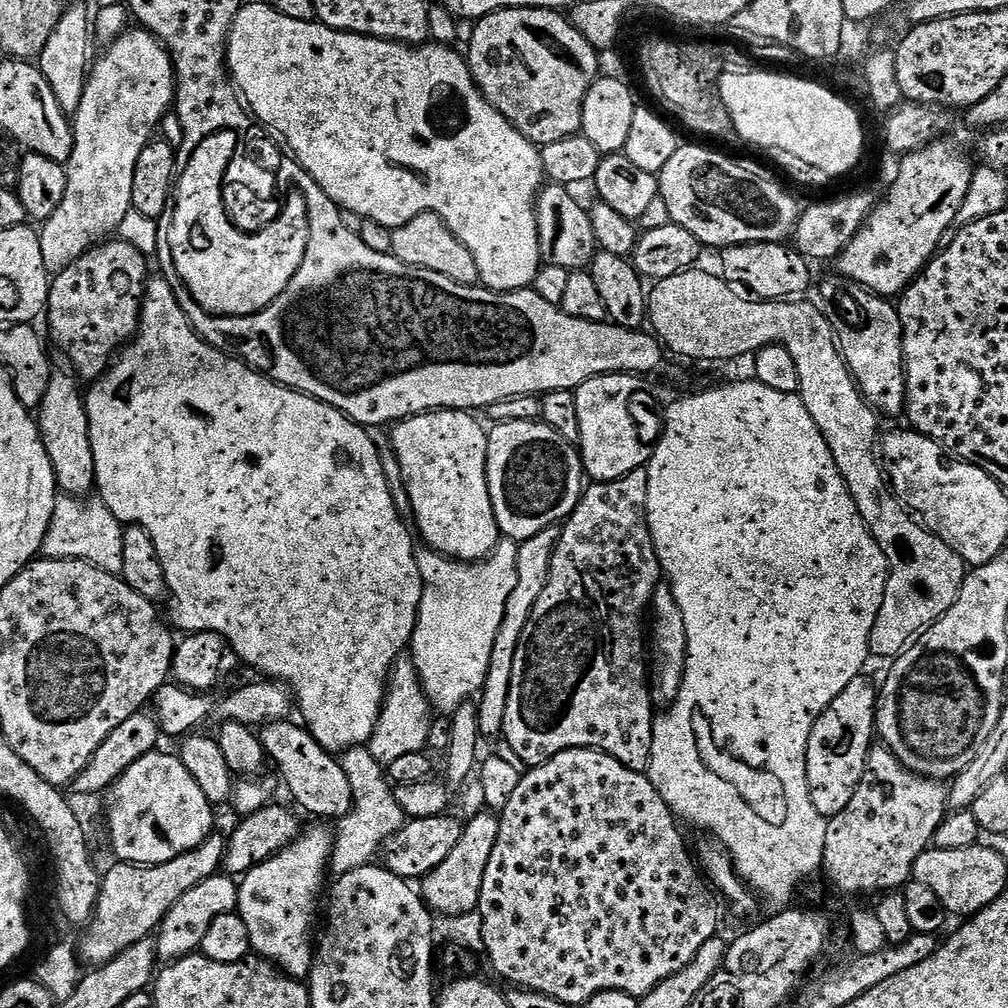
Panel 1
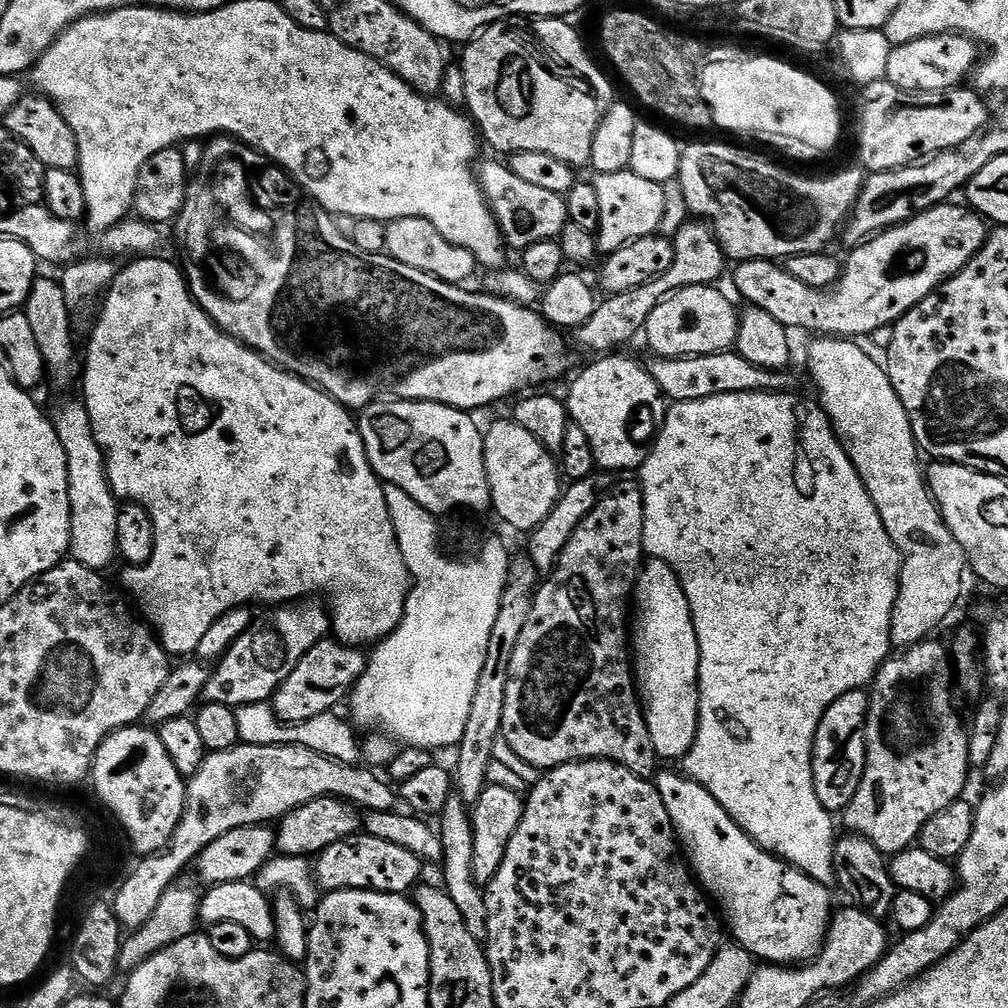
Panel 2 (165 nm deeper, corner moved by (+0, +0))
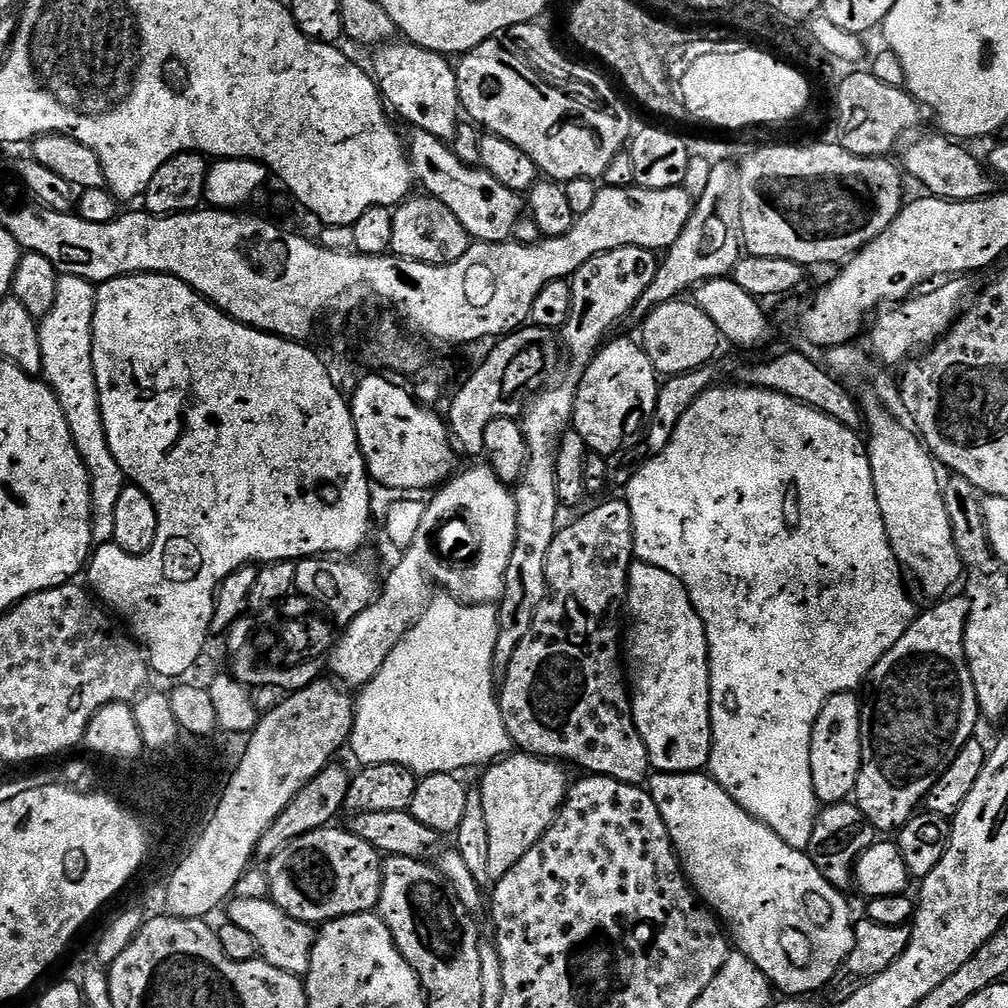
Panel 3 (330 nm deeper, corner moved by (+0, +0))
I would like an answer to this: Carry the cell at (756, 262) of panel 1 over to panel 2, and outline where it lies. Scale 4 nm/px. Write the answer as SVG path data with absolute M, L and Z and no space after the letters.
M945 202L936 208L926 210L922 214L918 214L914 218L910 218L905 224L900 224L897 228L888 228L884 232L880 232L877 236L870 240L864 241L859 248L851 249L848 264L843 265L838 283L831 290L822 288L812 288L806 282L798 282L798 278L794 278L794 274L790 274L787 267L781 266L774 260L742 260L735 265L736 273L733 274L732 280L736 283L736 292L742 299L753 308L761 308L766 310L766 314L771 314L773 318L778 318L778 322L782 322L784 327L789 330L795 328L805 328L808 332L816 332L821 337L835 336L837 338L861 338L860 336L868 336L871 332L876 332L879 328L887 329L889 326L895 325L897 320L901 320L914 306L918 306L918 302L922 302L922 298L926 298L940 284L946 283L954 274L958 274L965 268L968 263L974 258L974 254L978 254L978 250L982 247L985 240L988 239L990 231L989 225L986 223L983 216L979 212L973 212L971 207L963 206L959 208L956 202Z

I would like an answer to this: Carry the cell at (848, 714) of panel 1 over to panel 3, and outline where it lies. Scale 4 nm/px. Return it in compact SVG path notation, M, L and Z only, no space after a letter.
M851 692L834 694L822 706L822 714L818 714L810 746L810 774L814 778L814 794L821 805L845 803L856 791L862 758L861 703L861 697Z

